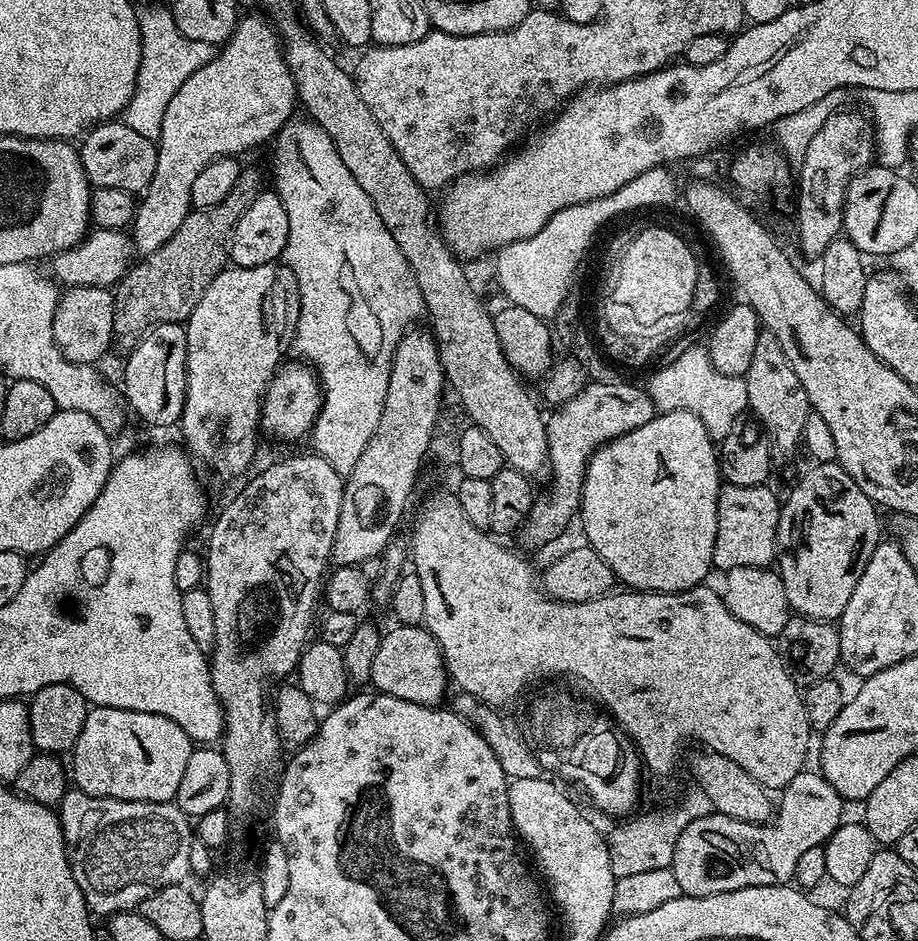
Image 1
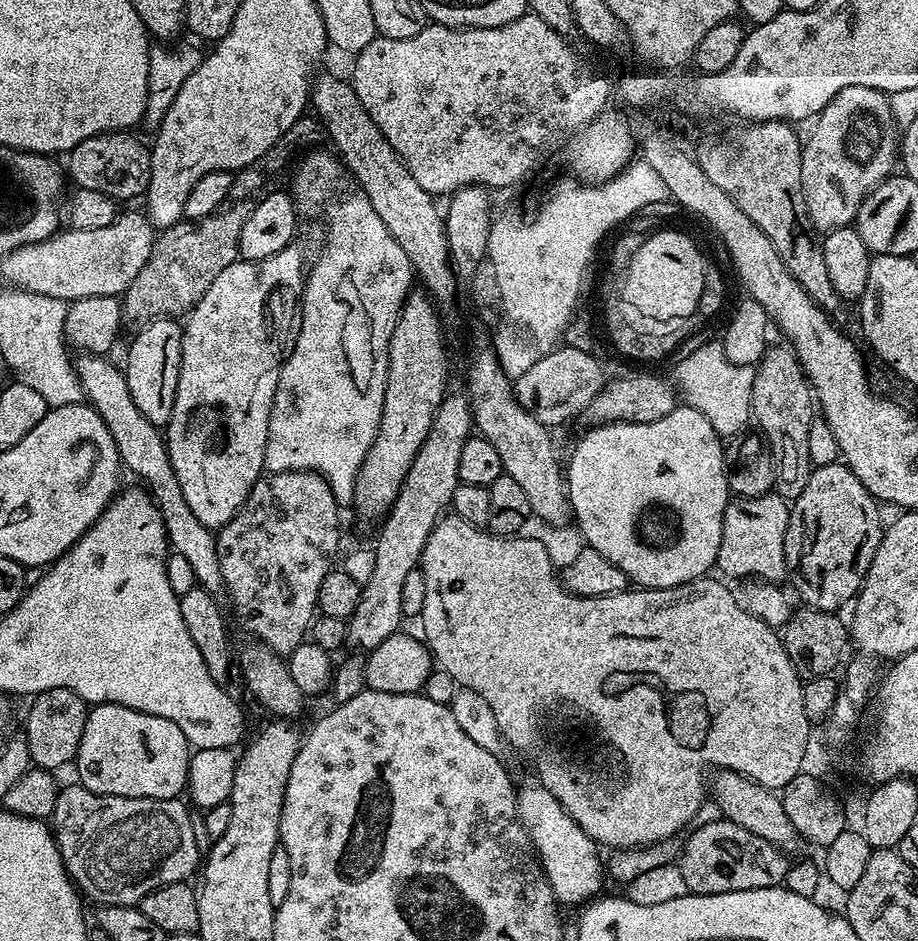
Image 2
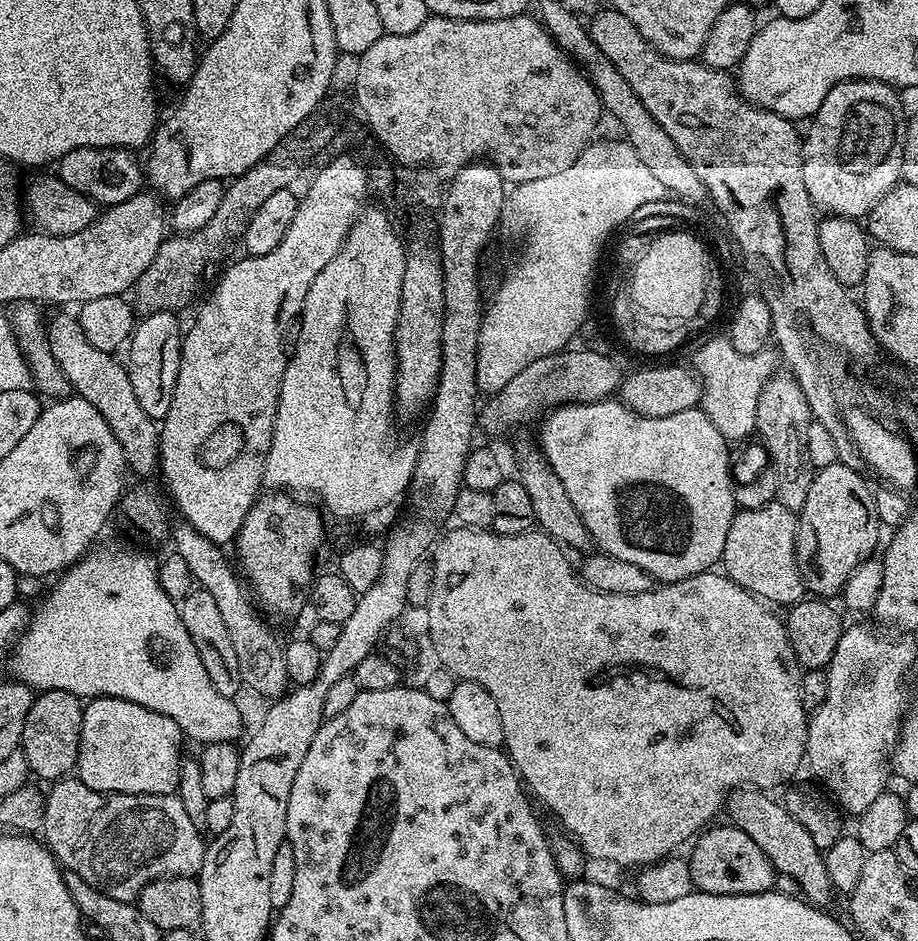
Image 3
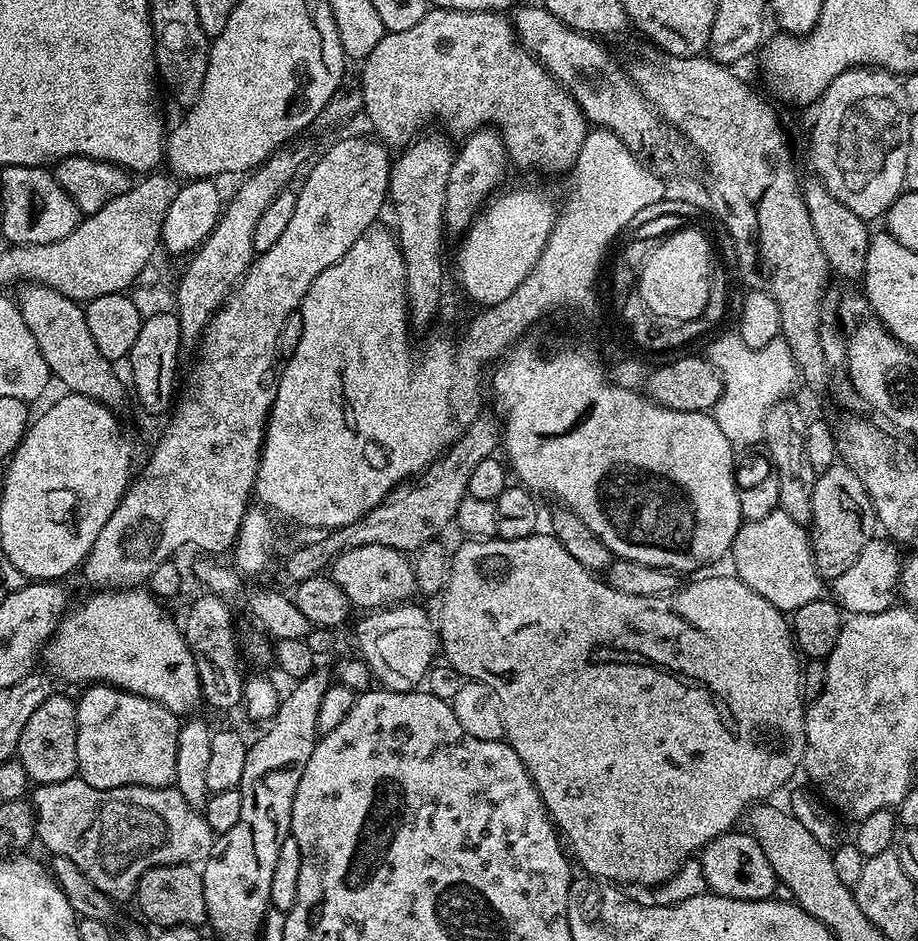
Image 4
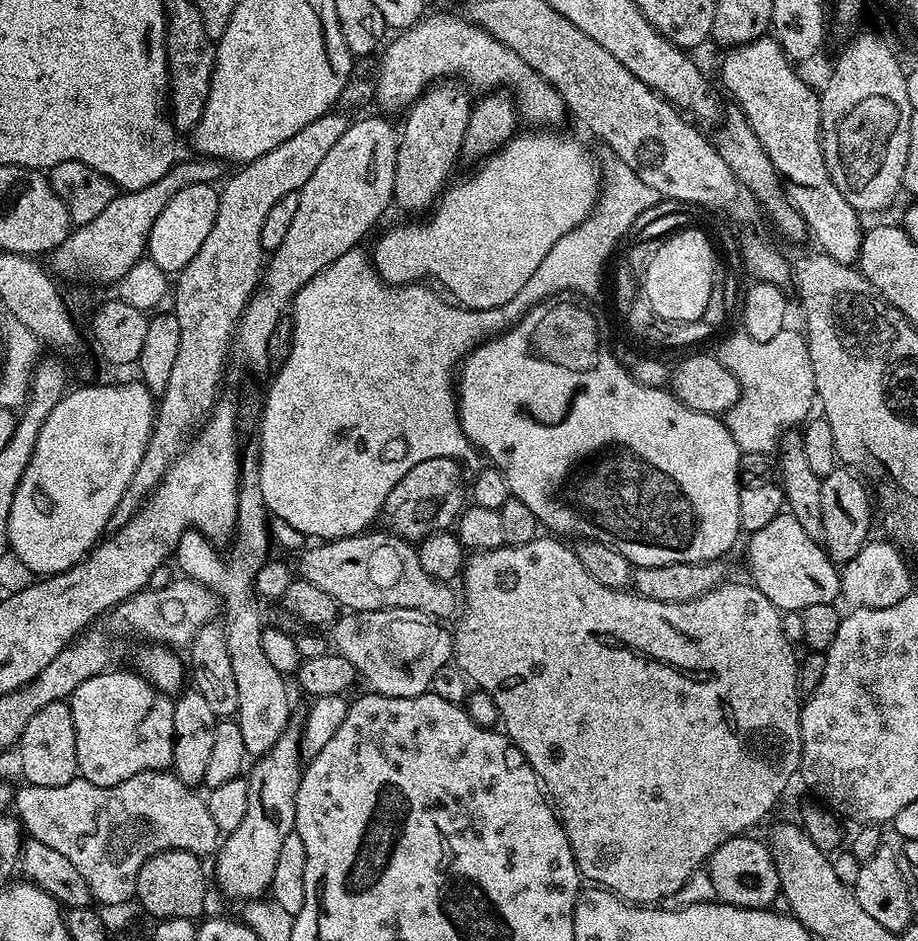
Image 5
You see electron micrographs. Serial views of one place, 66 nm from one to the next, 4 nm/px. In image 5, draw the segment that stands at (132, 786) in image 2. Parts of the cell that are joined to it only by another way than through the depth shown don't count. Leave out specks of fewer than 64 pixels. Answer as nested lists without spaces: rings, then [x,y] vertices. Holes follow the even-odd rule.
[[[109,670],[94,678],[86,678],[70,697],[76,731],[77,773],[94,786],[118,786],[126,778],[143,772],[159,772],[172,763],[172,739],[174,738],[173,697],[167,692],[157,692],[156,687],[143,676],[132,672]]]

